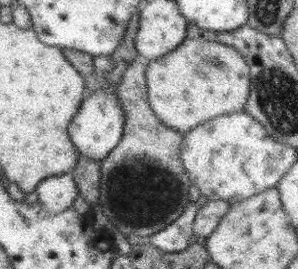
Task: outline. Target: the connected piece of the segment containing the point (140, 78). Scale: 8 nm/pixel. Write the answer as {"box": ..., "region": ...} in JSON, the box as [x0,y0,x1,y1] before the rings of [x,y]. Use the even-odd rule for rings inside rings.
{"box":[98,60,193,239],"region":[[[136,60],[131,62],[121,74],[120,82],[115,89],[125,114],[123,135],[108,156],[98,162],[102,172],[99,196],[102,212],[108,216],[114,229],[118,229],[125,236],[134,234],[144,239],[164,230],[164,227],[174,222],[174,219],[184,212],[190,203],[188,193],[193,185],[180,158],[183,133],[162,124],[151,109],[146,89],[146,69],[145,63]]]}

